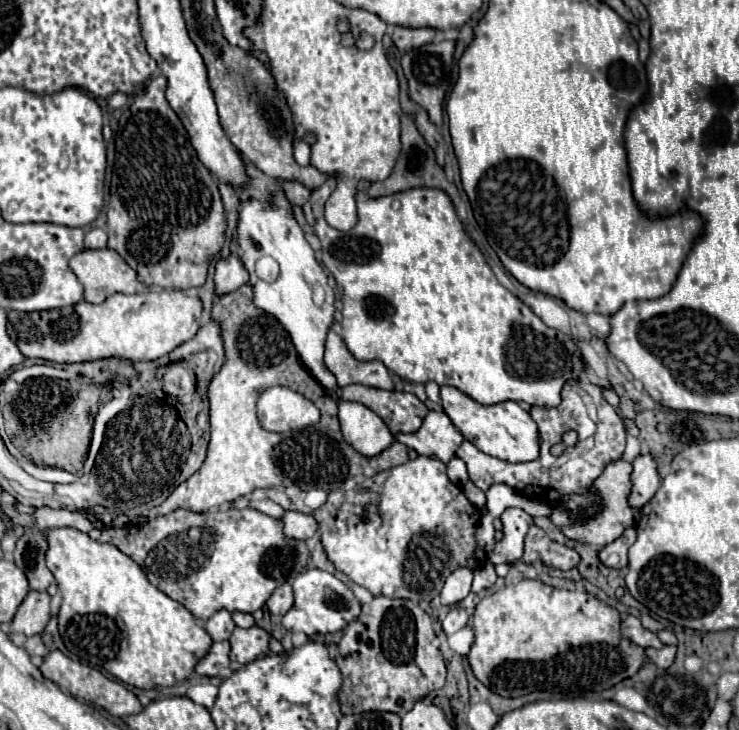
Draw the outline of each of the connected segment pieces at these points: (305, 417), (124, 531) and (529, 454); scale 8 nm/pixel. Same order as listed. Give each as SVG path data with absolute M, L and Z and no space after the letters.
M283 386L269 388L261 394L257 414L261 424L273 432L307 428L319 420L319 410L309 398Z
M223 508L203 514L175 510L141 528L135 524L105 528L99 542L113 544L133 558L153 586L183 604L199 620L211 618L221 608L253 614L263 608L275 588L289 580L295 562L305 558L297 548L303 540L285 538L283 520L251 508Z
M441 386L441 404L455 428L459 428L459 432L463 434L463 438L473 442L485 454L505 462L531 462L539 458L537 424L531 418L529 410L521 404L507 400L495 406L483 406L453 386Z

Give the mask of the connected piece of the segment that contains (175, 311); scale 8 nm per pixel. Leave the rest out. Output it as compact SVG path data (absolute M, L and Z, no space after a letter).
M149 290L143 294L113 294L103 304L79 302L69 308L45 312L9 312L9 336L27 358L51 362L87 362L101 358L125 358L131 362L157 360L199 330L203 304L183 290Z

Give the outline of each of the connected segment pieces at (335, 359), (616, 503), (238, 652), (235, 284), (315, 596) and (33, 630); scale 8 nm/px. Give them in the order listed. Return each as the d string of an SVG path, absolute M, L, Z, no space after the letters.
M337 322L331 326L327 336L325 364L335 374L339 386L361 382L365 386L373 386L381 390L395 390L391 372L379 360L369 360L369 362L355 360L355 356L347 350L343 342L341 326Z
M623 458L613 460L611 464L605 466L603 474L593 482L593 488L601 494L601 500L605 502L603 514L597 516L597 518L593 518L593 520L589 520L589 522L579 520L579 522L573 524L573 522L567 518L565 512L553 510L553 514L551 514L553 524L559 526L561 532L563 532L567 538L573 538L573 540L583 540L583 542L587 542L587 544L599 544L599 546L607 546L607 544L615 542L627 528L637 526L639 520L641 520L641 508L635 508L635 506L629 504L629 496L631 496L631 488L633 488L633 484L631 484L631 472L633 472L631 462L627 462L627 460L623 460Z
M259 626L251 628L235 628L229 642L231 642L231 660L233 662L253 662L257 658L267 656L269 652L271 634Z
M239 256L221 258L217 262L217 270L215 270L215 288L217 288L215 292L217 294L229 294L247 282L249 282L249 272L245 270Z
M311 568L299 574L293 582L293 592L295 592L295 604L283 616L283 626L289 632L305 632L307 636L331 634L331 632L345 630L361 614L361 604L355 598L353 590L345 582L341 582L337 576L317 568Z
M29 592L23 604L19 606L11 630L21 632L25 636L41 634L51 618L51 596L47 592Z

